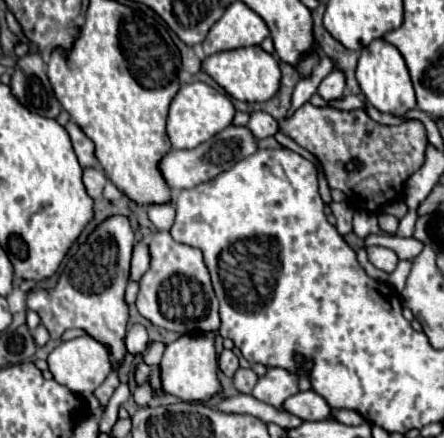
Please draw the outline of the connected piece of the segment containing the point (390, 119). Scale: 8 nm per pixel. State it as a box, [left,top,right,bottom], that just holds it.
[365,104,405,124]

